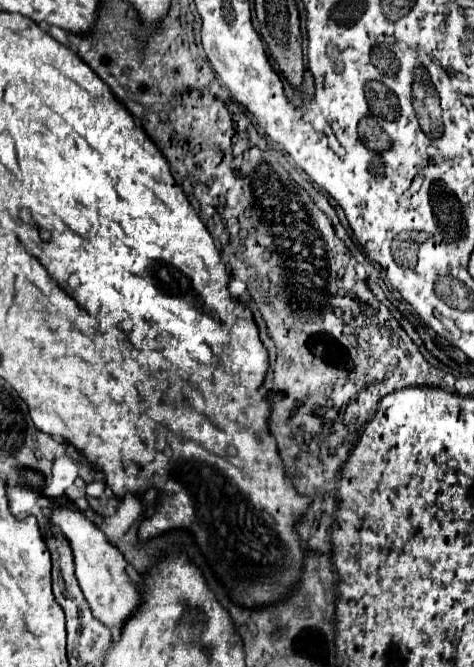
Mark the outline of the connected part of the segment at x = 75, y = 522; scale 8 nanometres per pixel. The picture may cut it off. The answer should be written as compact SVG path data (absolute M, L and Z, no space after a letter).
M53 500L53 514L51 522L63 530L63 534L69 538L73 556L75 556L75 574L79 580L79 586L91 606L91 612L97 620L101 620L111 630L121 630L123 624L137 612L141 604L141 592L137 584L127 574L127 560L123 554L107 542L105 534L79 510L67 508Z

